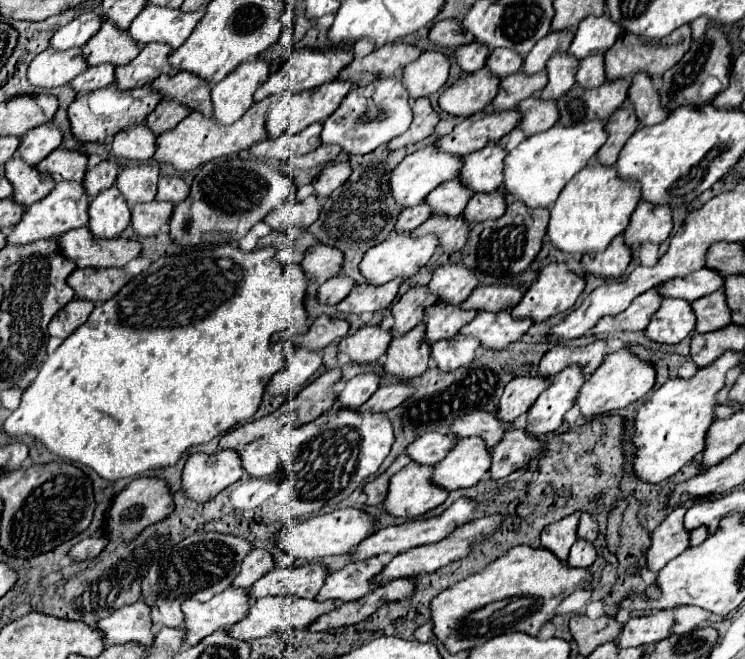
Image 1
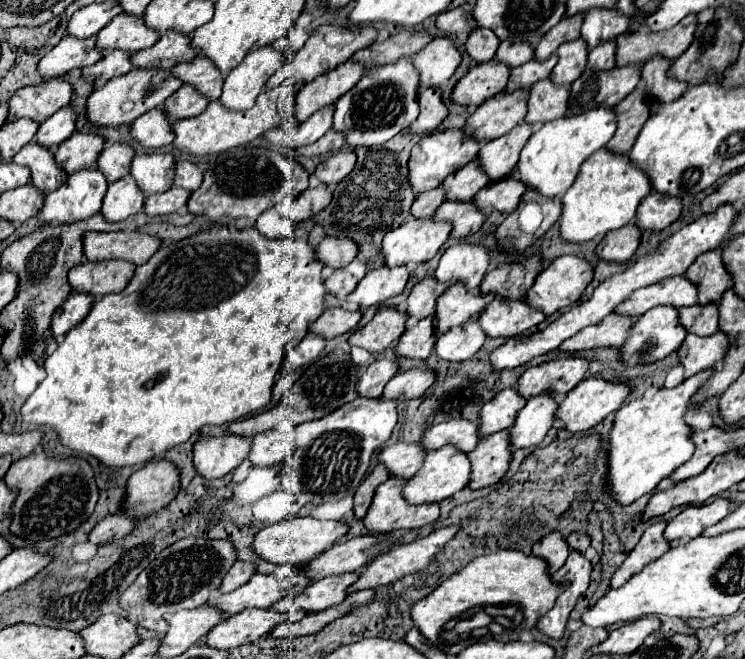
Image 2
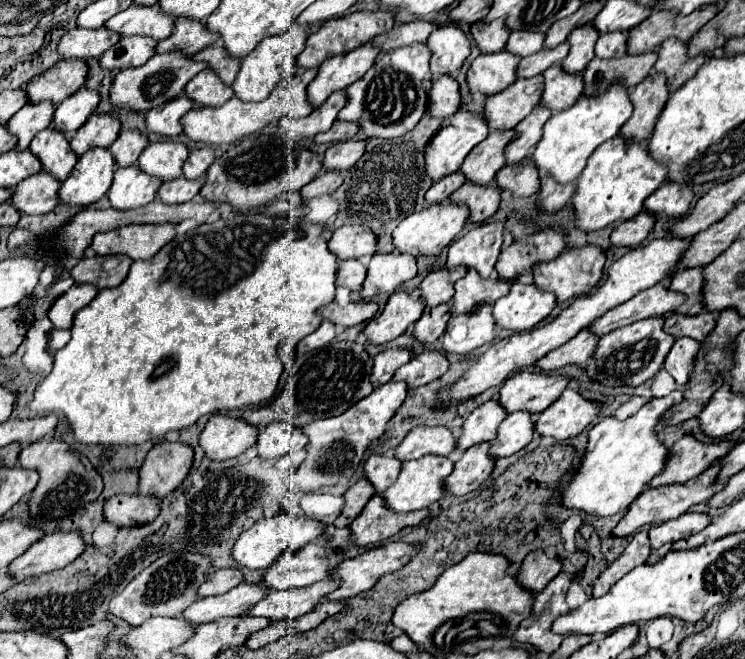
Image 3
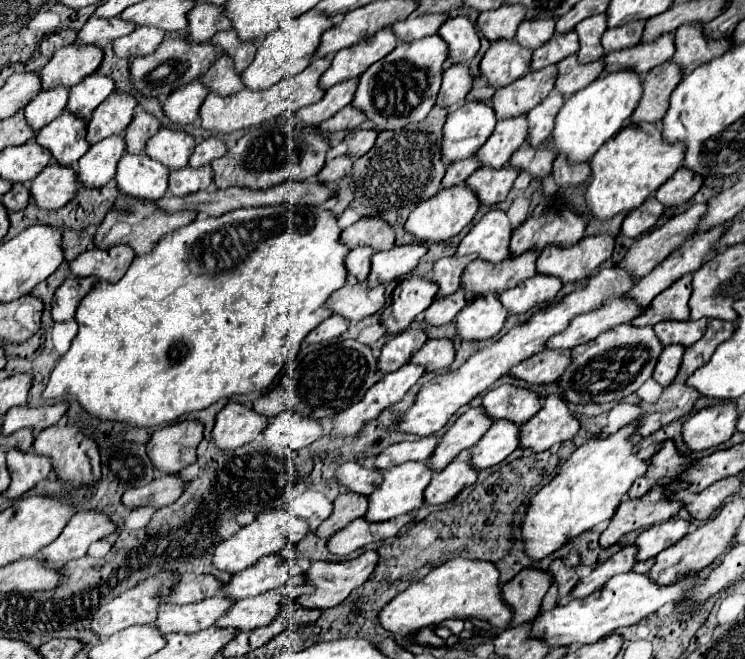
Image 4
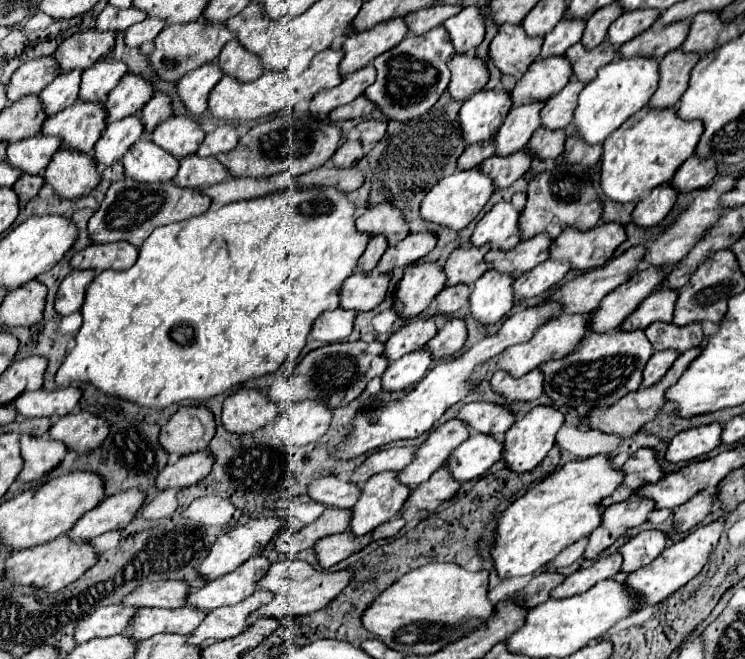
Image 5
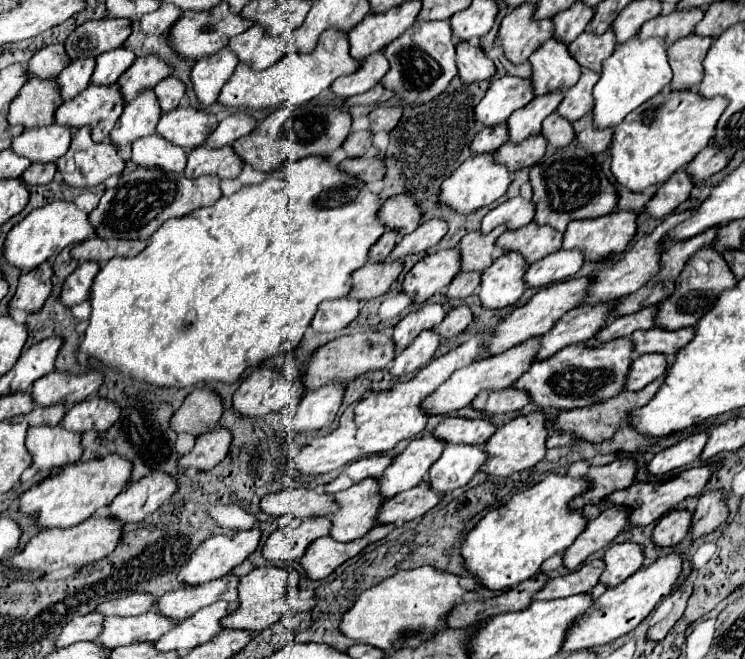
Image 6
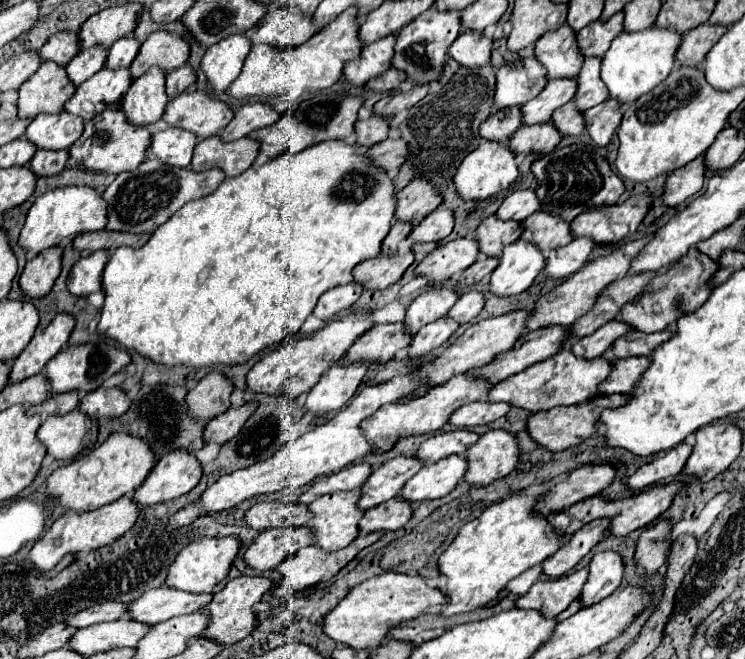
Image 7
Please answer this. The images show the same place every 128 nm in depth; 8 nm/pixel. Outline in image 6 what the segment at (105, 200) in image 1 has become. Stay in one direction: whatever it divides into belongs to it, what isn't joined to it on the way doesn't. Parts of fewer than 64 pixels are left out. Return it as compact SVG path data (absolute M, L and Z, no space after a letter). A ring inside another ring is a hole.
M160 134L136 140L132 144L132 160L142 168L160 168L166 172L182 172L186 168L186 152Z

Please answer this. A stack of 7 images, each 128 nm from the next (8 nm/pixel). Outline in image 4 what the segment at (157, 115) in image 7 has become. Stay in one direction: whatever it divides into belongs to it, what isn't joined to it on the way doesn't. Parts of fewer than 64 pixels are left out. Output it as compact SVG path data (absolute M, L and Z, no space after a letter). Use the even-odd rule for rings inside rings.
M124 134L108 136L96 144L78 160L76 172L82 184L90 188L100 188L116 174L116 164L126 150Z

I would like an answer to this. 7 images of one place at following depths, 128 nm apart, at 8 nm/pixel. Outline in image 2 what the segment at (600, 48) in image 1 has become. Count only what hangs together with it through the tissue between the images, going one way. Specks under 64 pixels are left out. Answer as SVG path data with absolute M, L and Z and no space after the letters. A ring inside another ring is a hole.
M592 8L586 12L582 24L582 38L588 42L590 48L612 40L626 32L630 26L630 16L624 16L616 8Z

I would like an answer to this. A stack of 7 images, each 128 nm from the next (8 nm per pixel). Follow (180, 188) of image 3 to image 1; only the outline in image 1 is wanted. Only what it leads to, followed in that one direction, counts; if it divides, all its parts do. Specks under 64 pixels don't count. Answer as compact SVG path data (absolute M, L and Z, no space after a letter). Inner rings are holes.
M146 202L146 204L134 204L132 206L132 228L140 238L154 236L160 226L172 216L174 204L172 202Z

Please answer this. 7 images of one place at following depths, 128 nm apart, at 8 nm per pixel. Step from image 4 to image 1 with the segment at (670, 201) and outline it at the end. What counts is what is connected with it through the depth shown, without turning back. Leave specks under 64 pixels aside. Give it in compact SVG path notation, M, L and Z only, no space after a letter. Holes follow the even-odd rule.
M640 202L632 212L630 224L624 232L624 240L628 246L642 242L664 242L672 230L672 210L668 206L652 206L648 202Z

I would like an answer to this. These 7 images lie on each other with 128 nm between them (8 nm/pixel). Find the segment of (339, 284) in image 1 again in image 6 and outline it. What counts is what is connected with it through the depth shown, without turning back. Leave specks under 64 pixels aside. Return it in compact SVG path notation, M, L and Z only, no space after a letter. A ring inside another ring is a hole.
M386 230L382 236L380 236L380 240L372 246L372 250L370 250L370 262L384 262L386 258L388 258L388 254L394 250L394 246L396 246L396 242L398 242L398 232L396 230Z

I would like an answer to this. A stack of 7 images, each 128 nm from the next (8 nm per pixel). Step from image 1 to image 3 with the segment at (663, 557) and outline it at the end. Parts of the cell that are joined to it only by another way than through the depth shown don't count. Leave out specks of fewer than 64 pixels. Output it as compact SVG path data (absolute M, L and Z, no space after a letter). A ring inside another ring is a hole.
M640 530L634 534L634 540L626 546L626 550L620 554L620 558L616 558L606 570L600 572L600 576L594 580L592 584L592 596L602 596L604 592L608 592L608 588L620 580L620 576L628 574L632 568L640 566L646 562L646 558L650 556L650 544L648 544L648 532Z

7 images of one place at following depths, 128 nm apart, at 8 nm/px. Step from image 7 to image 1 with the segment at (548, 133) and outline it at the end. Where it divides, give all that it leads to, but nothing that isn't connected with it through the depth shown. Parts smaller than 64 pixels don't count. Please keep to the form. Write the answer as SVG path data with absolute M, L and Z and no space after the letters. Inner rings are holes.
M432 214L424 224L420 224L420 228L414 230L414 236L424 236L428 232L438 236L440 252L454 252L454 250L460 250L468 242L470 228L462 216Z

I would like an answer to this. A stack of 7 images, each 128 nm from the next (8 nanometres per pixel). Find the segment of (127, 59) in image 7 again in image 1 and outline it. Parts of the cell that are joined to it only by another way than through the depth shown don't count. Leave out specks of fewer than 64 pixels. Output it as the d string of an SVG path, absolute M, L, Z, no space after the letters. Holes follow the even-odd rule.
M52 122L52 124L42 124L38 128L32 128L22 136L20 148L16 156L24 158L28 164L38 164L42 162L52 150L56 150L62 144L62 130Z

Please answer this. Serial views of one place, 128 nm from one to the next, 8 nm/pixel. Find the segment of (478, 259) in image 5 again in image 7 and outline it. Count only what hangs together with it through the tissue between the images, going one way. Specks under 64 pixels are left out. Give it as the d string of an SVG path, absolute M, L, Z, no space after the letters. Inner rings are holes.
M492 214L492 216L484 218L482 224L478 226L476 240L480 244L482 254L498 258L500 252L504 250L504 246L518 240L520 234L522 234L522 224L518 224L514 220L502 222L496 218L496 214Z

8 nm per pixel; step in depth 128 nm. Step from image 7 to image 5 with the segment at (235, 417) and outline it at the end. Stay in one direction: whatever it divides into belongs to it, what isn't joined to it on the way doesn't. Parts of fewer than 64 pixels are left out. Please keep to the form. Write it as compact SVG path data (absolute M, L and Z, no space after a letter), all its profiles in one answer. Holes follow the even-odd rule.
M192 452L182 456L178 462L168 464L156 478L156 486L162 490L168 488L188 488L198 480L206 478L212 470L214 454L210 452Z

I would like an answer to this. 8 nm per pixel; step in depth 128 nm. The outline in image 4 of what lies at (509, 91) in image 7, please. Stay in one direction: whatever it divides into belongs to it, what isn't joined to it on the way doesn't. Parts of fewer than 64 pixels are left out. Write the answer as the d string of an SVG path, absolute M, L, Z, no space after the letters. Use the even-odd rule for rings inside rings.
M484 100L464 102L448 114L444 126L444 164L474 156L490 138L496 126L494 108Z

